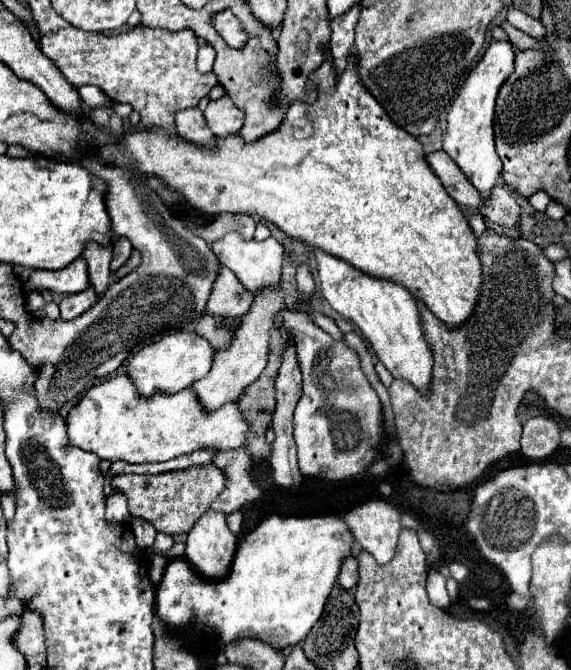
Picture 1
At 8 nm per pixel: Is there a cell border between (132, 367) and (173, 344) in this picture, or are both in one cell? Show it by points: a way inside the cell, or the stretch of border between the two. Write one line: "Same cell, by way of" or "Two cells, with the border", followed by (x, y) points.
Same cell, by way of (167, 362)

